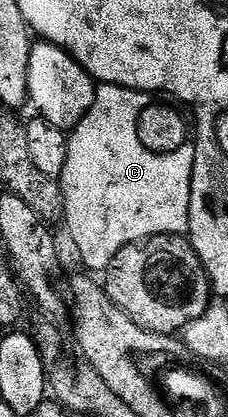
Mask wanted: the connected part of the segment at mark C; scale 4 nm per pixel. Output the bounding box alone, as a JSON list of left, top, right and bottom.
[59,85,194,258]

